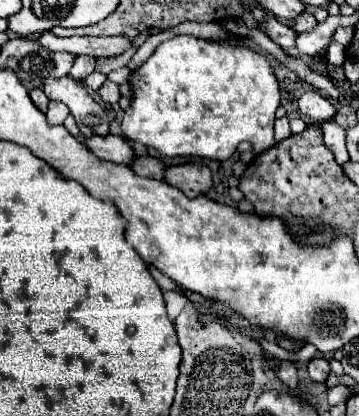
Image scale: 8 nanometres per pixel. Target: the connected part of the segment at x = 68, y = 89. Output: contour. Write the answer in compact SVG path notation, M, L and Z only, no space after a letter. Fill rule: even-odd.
M69 75L61 79L47 77L43 91L49 99L63 101L69 107L83 137L89 139L93 135L109 133L105 109L87 93L87 89L79 81L73 81Z

